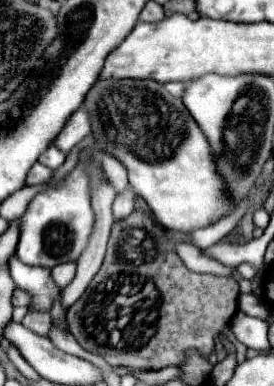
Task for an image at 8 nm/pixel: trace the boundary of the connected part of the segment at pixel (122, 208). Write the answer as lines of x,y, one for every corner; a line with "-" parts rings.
128,185
126,191
118,193
116,199
114,199
114,205
112,205
112,211
114,211
114,217
120,219
120,217
126,217
134,211
134,199
136,199
136,193
132,189
132,185

